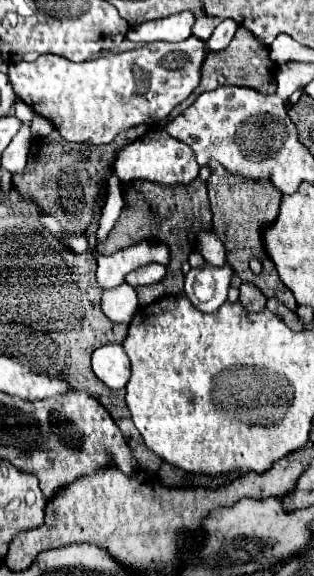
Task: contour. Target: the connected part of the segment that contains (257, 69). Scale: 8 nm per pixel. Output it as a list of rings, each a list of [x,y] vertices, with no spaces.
[[[239,28],[235,32],[231,44],[223,52],[215,52],[215,54],[207,56],[207,60],[203,62],[203,72],[201,72],[201,84],[199,84],[199,88],[179,108],[191,106],[201,92],[215,90],[215,88],[225,86],[225,84],[237,84],[237,86],[253,88],[253,90],[257,90],[261,94],[275,92],[275,86],[269,82],[269,78],[275,72],[275,64],[271,64],[271,60],[267,56],[269,56],[269,48],[263,48],[263,44],[257,44],[257,40],[253,40],[253,36],[247,30]]]

